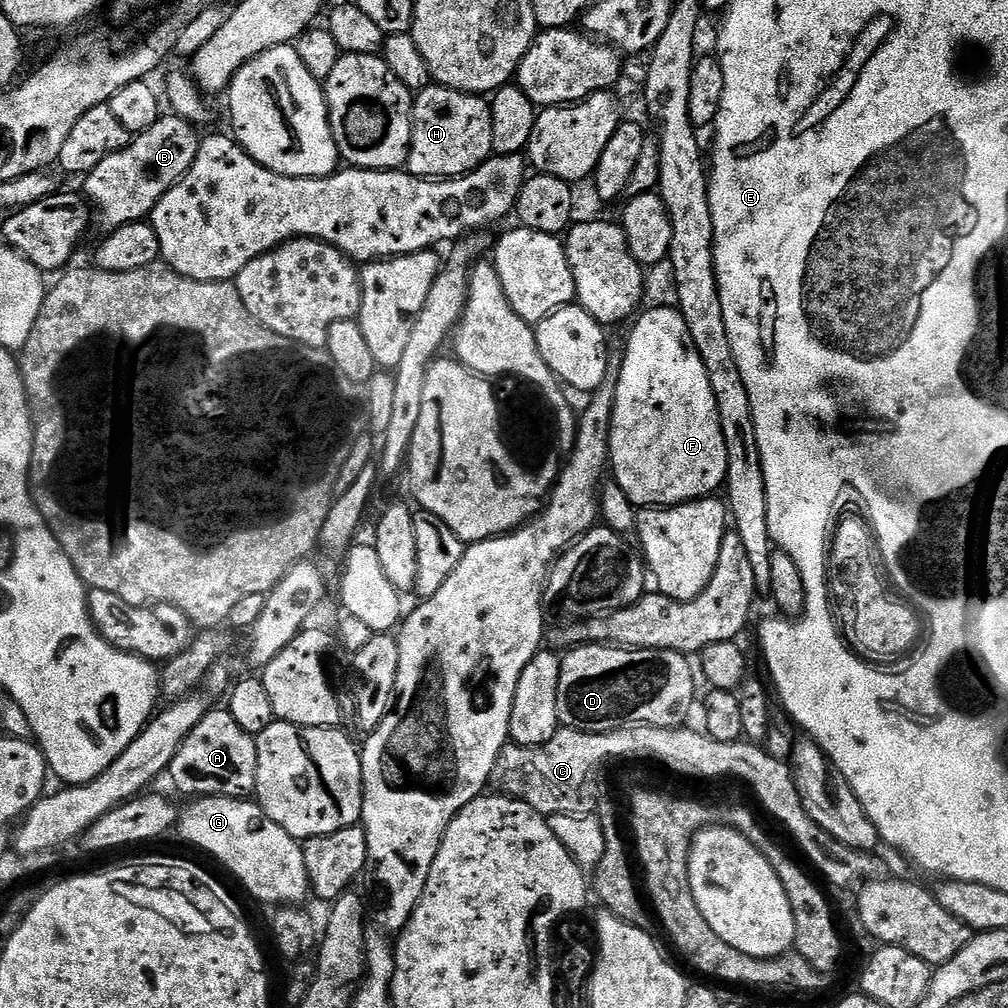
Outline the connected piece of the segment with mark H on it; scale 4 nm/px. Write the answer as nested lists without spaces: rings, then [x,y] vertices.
[[[429,86],[412,101],[412,145],[407,171],[430,180],[450,180],[472,172],[493,155],[489,101],[483,95]]]

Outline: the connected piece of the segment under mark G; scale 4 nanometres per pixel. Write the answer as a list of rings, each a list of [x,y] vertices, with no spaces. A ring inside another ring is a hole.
[[[202,796],[193,799],[191,802],[185,804],[188,805],[186,805],[185,808],[181,807],[178,812],[178,833],[180,832],[181,838],[184,839],[186,843],[193,844],[193,846],[196,848],[201,848],[201,850],[204,851],[206,855],[213,856],[213,858],[216,859],[217,862],[220,863],[221,866],[224,867],[226,871],[233,872],[233,874],[236,875],[237,882],[240,883],[241,886],[244,887],[245,890],[248,891],[249,894],[252,895],[254,899],[261,900],[261,902],[264,904],[272,904],[271,906],[300,906],[305,903],[303,901],[304,899],[306,898],[309,899],[310,889],[308,887],[308,875],[306,874],[306,864],[304,862],[304,849],[302,847],[301,841],[294,839],[294,837],[291,836],[290,834],[286,834],[286,830],[282,830],[282,826],[278,826],[278,822],[274,822],[273,820],[271,820],[271,818],[266,813],[264,813],[263,810],[261,810],[259,803],[257,803],[255,799],[241,798],[238,796]]]

